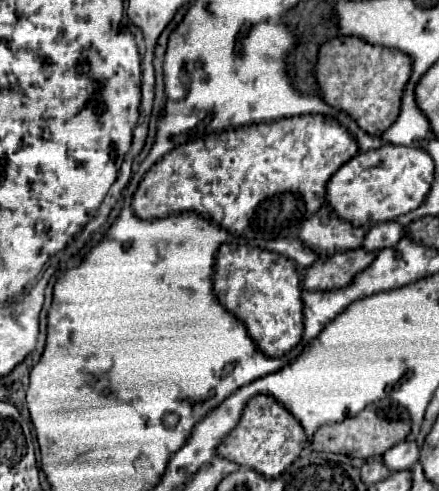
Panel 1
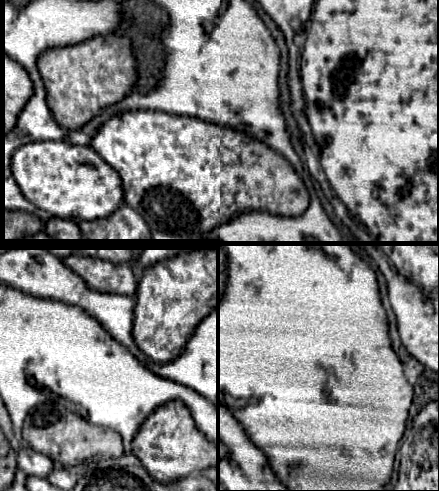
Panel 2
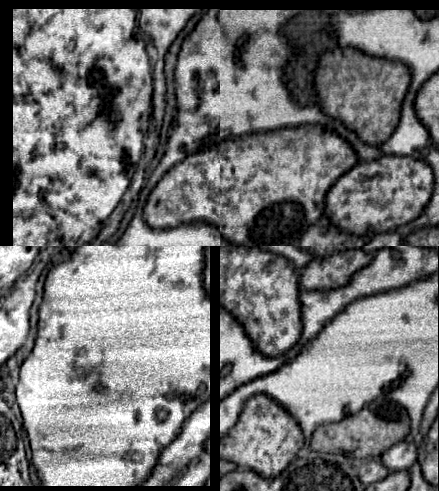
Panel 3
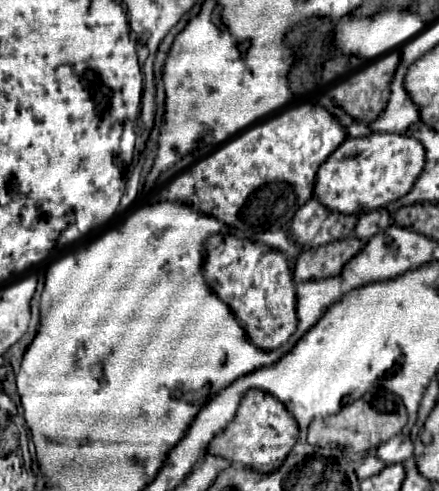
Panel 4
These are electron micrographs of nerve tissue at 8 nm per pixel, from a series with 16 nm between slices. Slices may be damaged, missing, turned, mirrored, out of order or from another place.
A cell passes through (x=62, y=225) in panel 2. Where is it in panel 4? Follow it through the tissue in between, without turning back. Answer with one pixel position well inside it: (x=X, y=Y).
(x=371, y=223)

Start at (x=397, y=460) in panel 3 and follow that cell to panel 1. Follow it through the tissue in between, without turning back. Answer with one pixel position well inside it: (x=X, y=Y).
(x=403, y=457)

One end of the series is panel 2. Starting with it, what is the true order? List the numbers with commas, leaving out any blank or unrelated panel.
2, 4, 3, 1

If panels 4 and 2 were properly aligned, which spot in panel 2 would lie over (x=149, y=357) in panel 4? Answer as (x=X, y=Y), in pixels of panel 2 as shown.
(x=280, y=368)

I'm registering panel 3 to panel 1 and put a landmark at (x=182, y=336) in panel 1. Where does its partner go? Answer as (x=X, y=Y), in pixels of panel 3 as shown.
(x=172, y=331)

